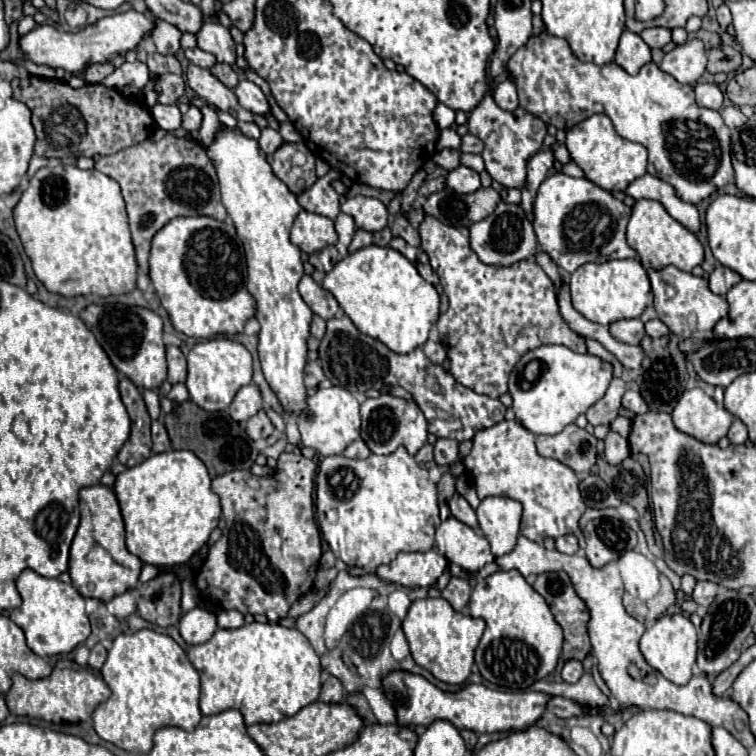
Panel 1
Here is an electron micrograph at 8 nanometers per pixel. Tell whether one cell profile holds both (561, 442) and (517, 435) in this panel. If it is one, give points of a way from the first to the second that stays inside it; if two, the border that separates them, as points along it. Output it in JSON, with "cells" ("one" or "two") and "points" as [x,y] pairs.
{"cells":"two","points":[[537,436],[535,444],[538,453],[542,457],[556,459],[556,461],[560,461],[560,463],[573,469],[580,476]]}

